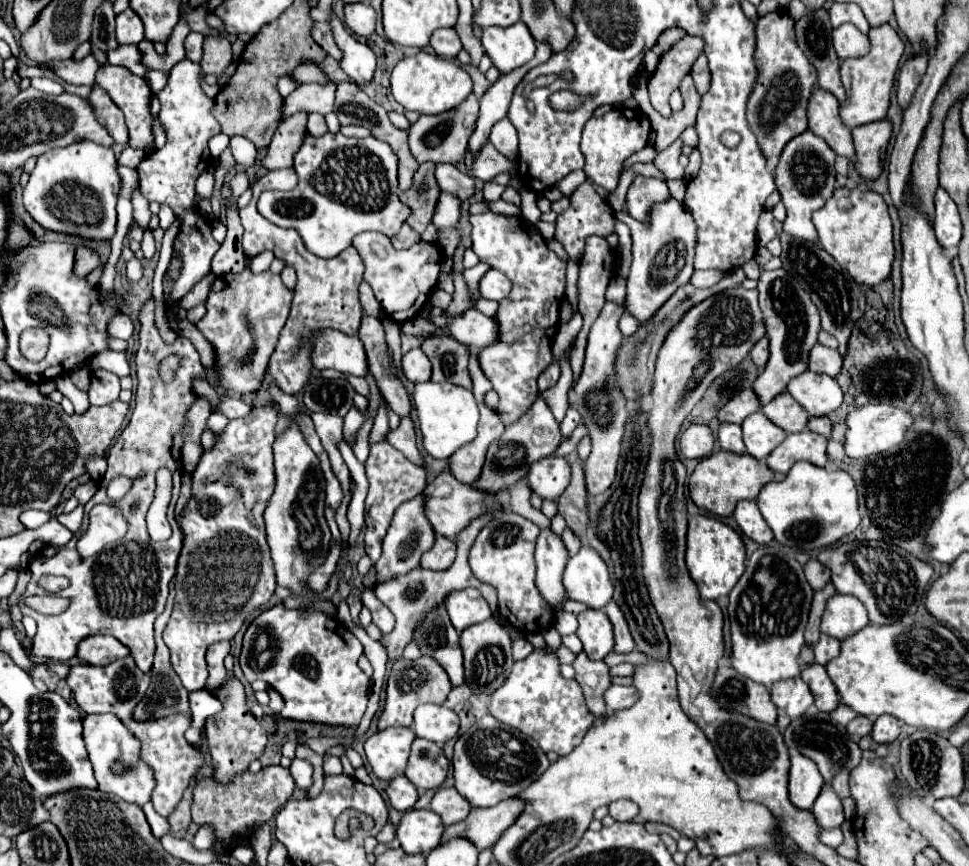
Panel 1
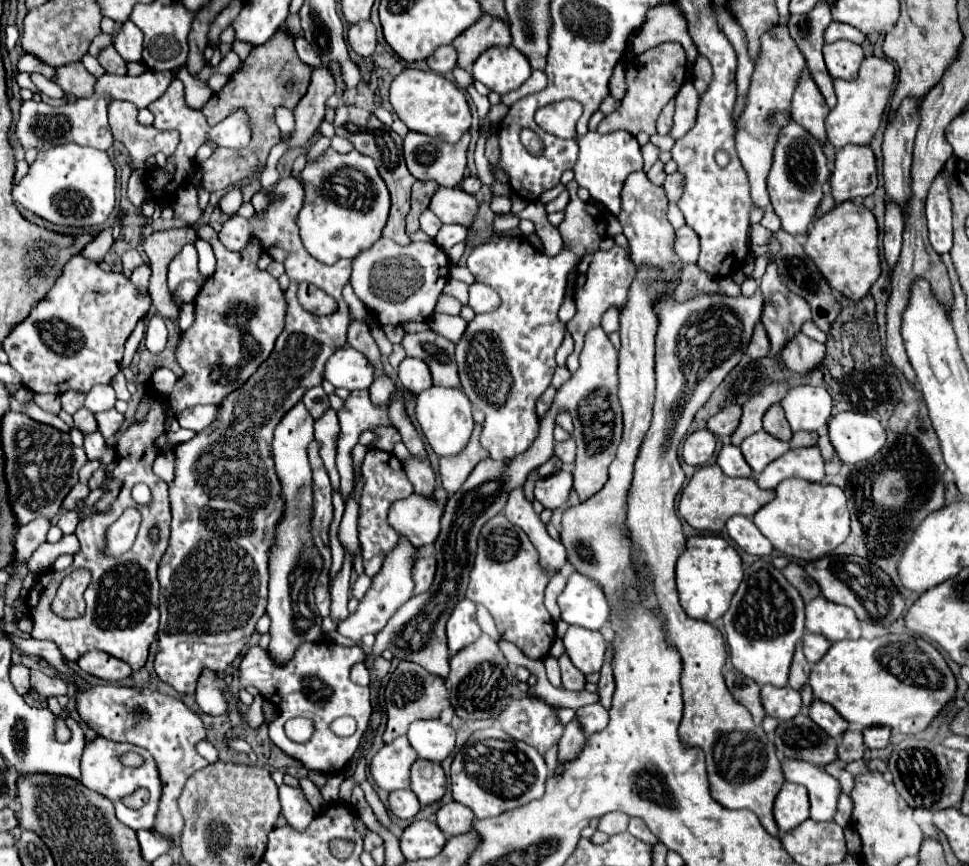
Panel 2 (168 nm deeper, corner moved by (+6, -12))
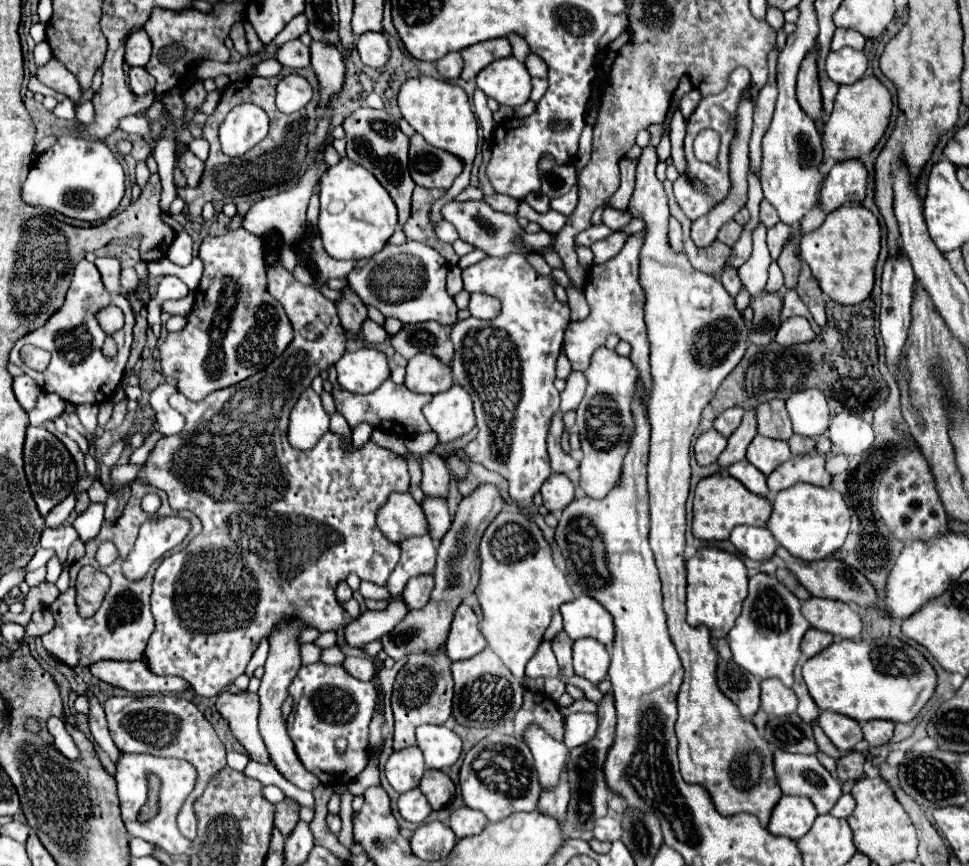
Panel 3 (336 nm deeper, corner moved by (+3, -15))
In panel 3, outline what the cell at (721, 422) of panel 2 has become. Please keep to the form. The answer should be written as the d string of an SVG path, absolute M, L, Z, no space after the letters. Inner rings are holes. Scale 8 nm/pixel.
M729 408L729 410L721 412L721 414L715 418L713 426L715 426L715 430L719 430L725 438L729 438L729 436L735 432L735 428L741 424L743 414L745 414L743 408Z

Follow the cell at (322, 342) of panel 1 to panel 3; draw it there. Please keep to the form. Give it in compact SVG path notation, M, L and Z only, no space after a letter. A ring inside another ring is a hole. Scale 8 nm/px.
M357 348L345 352L335 364L335 370L341 388L359 394L373 392L383 380L389 378L387 358L375 348Z

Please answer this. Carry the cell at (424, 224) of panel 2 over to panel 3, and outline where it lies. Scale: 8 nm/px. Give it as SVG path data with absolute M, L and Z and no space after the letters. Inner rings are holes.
M417 76L417 78L409 78L407 82L403 82L397 102L399 102L403 118L415 128L415 132L419 132L431 146L443 148L443 150L463 158L463 162L465 162L461 176L453 182L453 186L447 190L447 194L431 206L431 226L435 226L437 222L443 220L441 208L447 202L451 202L463 188L469 186L471 162L475 158L475 148L477 148L477 120L475 120L475 114L471 110L469 98L463 88L459 88L451 82L445 82L445 80L431 78L431 76Z

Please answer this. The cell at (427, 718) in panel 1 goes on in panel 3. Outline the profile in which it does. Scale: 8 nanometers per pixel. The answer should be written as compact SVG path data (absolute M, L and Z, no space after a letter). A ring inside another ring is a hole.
M419 726L417 746L425 756L425 766L445 770L459 760L461 738L445 726Z

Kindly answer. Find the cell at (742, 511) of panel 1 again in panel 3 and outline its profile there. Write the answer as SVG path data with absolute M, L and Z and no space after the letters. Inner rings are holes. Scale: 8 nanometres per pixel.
M737 526L731 532L733 546L751 560L771 560L775 554L775 540L767 528L757 526Z

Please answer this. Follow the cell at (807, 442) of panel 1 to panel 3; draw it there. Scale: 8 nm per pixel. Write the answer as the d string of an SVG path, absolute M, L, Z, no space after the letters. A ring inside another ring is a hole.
M805 454L791 456L791 460L783 462L767 476L767 486L773 494L785 490L797 482L807 482L813 486L829 486L831 476L825 470L825 456L821 454Z

